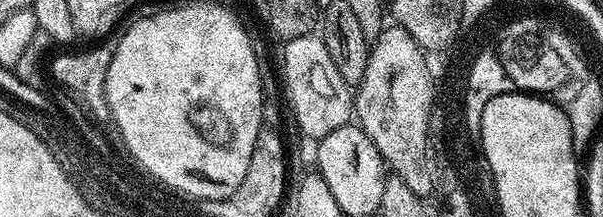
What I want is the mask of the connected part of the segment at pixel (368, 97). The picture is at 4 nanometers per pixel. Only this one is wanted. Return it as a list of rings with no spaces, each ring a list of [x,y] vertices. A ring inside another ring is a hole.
[[[397,23],[384,28],[382,35],[370,46],[367,54],[365,75],[353,93],[353,117],[363,134],[377,147],[390,172],[405,179],[405,184],[413,195],[427,193],[430,189],[430,177],[427,177],[427,160],[423,159],[423,129],[426,129],[425,114],[428,101],[435,96],[437,84],[430,77],[426,65],[426,55],[418,42]]]

